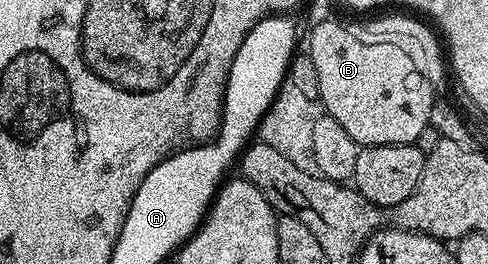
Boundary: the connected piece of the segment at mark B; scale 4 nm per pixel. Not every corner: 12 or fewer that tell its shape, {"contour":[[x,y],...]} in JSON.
{"contour":[[309,30],[318,101],[360,147],[408,145],[436,92],[397,47]]}

